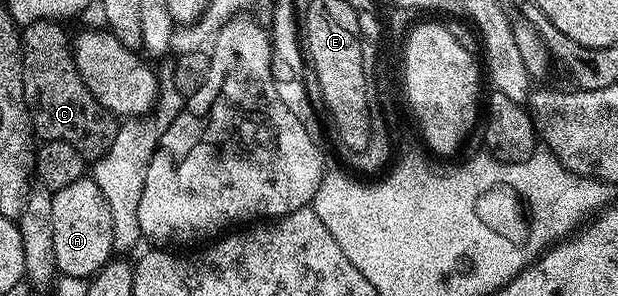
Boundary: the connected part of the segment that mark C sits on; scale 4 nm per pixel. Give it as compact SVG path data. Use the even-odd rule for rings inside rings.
M35 21L24 24L21 32L23 45L23 93L27 97L27 109L33 122L33 134L38 140L54 139L67 141L67 145L75 145L79 153L87 161L101 159L115 141L115 133L119 126L118 116L108 111L87 89L87 85L79 77L79 69L73 60L70 47L70 36L65 36L65 31L57 21Z

